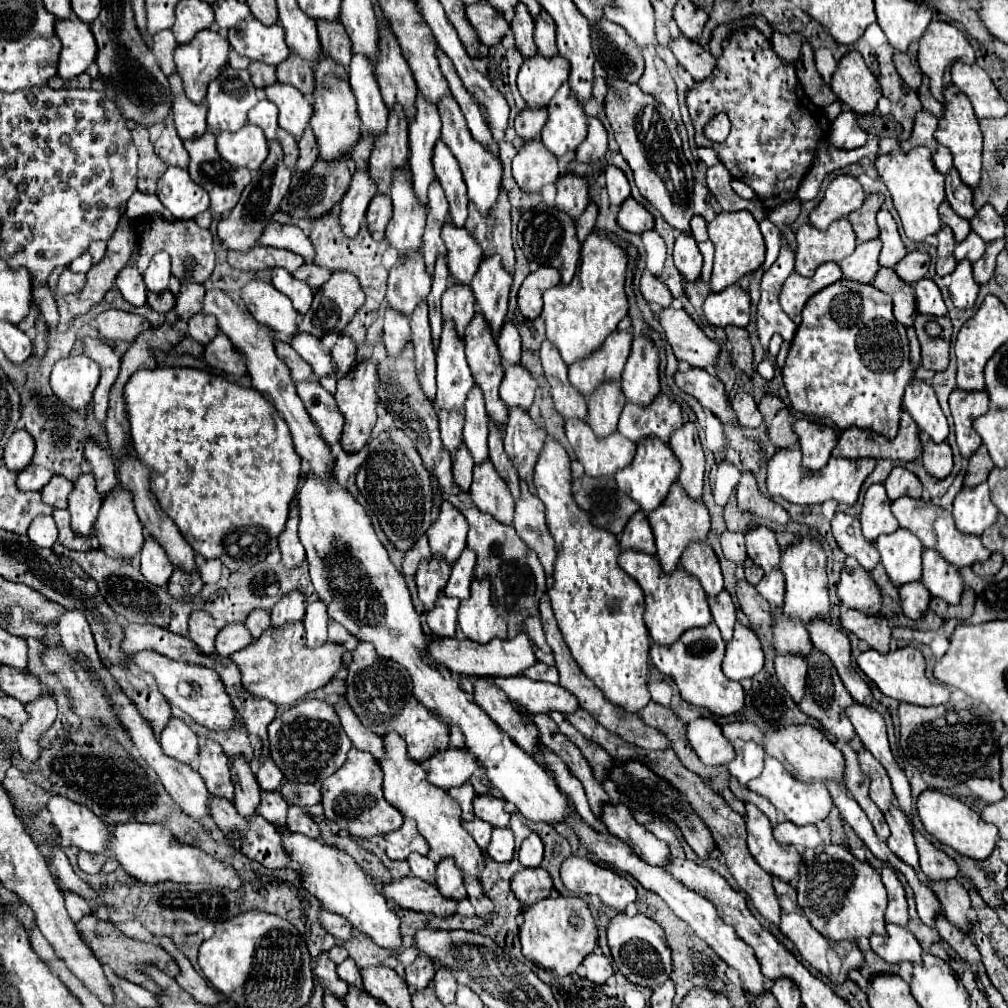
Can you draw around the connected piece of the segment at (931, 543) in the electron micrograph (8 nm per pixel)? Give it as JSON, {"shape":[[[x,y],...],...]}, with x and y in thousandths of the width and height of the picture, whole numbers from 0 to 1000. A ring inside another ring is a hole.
{"shape":[[[891,494],[885,498],[885,510],[889,512],[889,516],[893,518],[895,524],[907,528],[913,538],[917,540],[917,544],[927,544],[931,546],[940,558],[944,558],[950,563],[956,562],[964,562],[966,558],[976,558],[982,554],[982,546],[978,546],[978,542],[974,542],[974,534],[966,534],[966,530],[954,530],[948,522],[946,522],[946,514],[940,506],[929,502],[925,498],[917,498],[915,494]]]}

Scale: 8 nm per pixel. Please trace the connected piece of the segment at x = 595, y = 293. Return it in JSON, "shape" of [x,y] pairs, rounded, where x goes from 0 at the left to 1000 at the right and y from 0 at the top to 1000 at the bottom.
{"shape":[[[593,228],[575,246],[575,264],[565,282],[554,282],[540,290],[538,315],[542,319],[542,335],[556,347],[562,361],[581,355],[611,327],[613,319],[623,312],[623,294],[619,288],[623,254],[613,242]]]}

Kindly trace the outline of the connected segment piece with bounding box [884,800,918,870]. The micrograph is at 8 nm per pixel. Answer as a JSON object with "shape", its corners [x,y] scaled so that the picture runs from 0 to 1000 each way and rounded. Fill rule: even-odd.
{"shape":[[[887,794],[883,798],[883,804],[877,808],[879,817],[883,819],[883,831],[881,831],[881,841],[899,857],[903,857],[907,863],[911,863],[911,845],[907,837],[907,827],[905,827],[905,817],[899,812],[899,806],[891,800]]]}

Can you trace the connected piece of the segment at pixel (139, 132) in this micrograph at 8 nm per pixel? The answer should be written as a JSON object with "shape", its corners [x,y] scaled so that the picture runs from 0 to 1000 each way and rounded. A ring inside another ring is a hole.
{"shape":[[[135,125],[131,129],[131,137],[133,137],[133,143],[135,143],[137,151],[139,151],[139,159],[137,159],[137,188],[153,192],[157,177],[165,171],[167,165],[155,155],[153,145],[151,145],[149,135],[147,135],[147,129],[143,125]]]}

